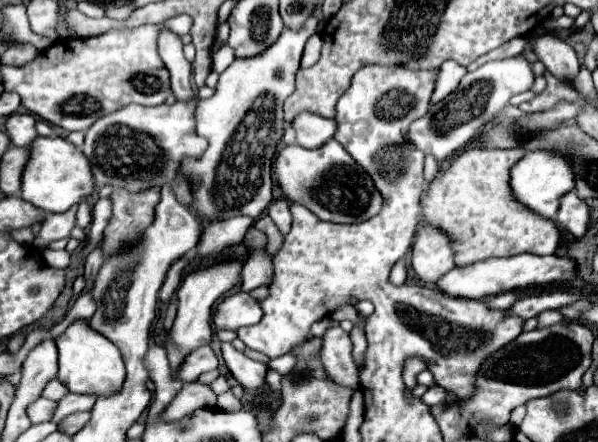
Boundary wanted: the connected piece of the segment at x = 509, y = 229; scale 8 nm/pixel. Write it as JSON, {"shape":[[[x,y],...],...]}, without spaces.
{"shape":[[[472,148],[452,158],[448,170],[442,170],[438,178],[430,184],[430,188],[422,196],[422,216],[424,224],[444,232],[454,248],[456,268],[470,266],[480,260],[500,258],[500,256],[516,256],[522,252],[528,254],[556,254],[562,246],[562,230],[550,218],[540,218],[540,214],[520,206],[516,198],[512,198],[512,188],[508,186],[510,168],[526,154],[526,150],[482,150]]]}

